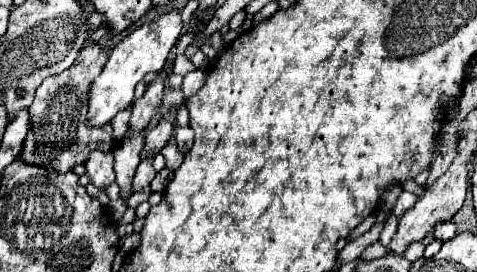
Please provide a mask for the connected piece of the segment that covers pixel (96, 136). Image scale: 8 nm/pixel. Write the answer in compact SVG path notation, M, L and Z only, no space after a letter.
M86 42L86 48L80 52L78 60L64 70L62 74L46 78L38 90L36 98L30 106L30 132L26 136L24 148L20 152L20 158L24 162L36 164L36 166L48 166L56 172L68 172L72 166L86 162L92 150L110 152L114 150L116 142L112 140L112 128L110 124L100 128L90 128L86 124L86 106L88 106L88 88L92 80L102 72L102 66L108 60L108 52L100 48L98 44Z

